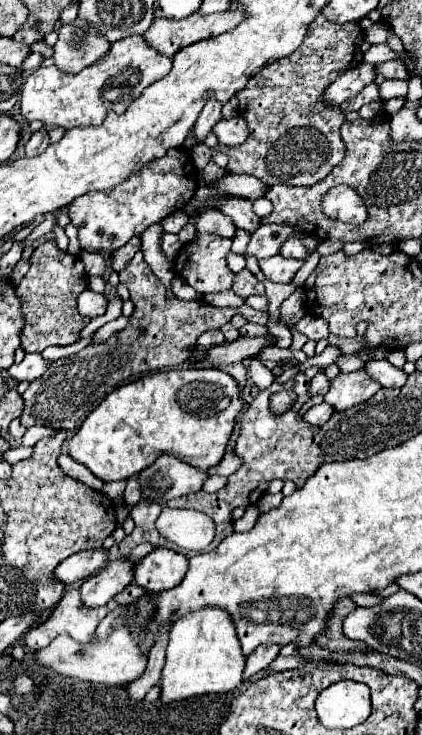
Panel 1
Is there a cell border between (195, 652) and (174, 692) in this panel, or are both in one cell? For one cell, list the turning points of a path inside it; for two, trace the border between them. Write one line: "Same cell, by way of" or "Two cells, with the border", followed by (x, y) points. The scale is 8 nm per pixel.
Same cell, by way of (188, 672)

